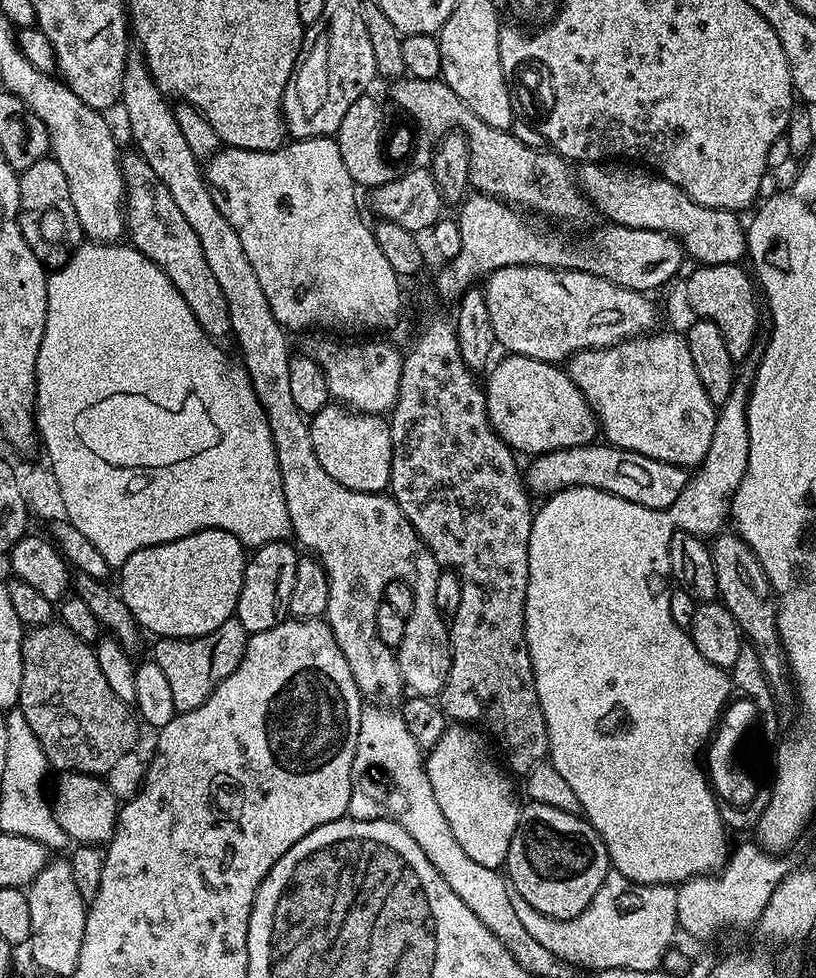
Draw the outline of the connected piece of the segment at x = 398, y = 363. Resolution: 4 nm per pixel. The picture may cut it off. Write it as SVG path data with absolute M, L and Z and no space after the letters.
M356 338L353 344L335 344L324 340L310 348L310 354L322 366L328 382L328 395L333 401L357 412L388 414L396 405L404 356L384 338Z

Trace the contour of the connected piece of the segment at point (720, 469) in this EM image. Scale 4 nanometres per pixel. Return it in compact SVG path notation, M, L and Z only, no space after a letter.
M741 371L730 390L730 398L719 405L714 434L710 438L710 450L706 458L689 475L686 486L672 505L666 509L671 523L681 532L689 532L701 538L712 538L725 531L732 510L732 499L746 478L746 462L750 462L750 430L748 429L748 396L752 393L751 371Z

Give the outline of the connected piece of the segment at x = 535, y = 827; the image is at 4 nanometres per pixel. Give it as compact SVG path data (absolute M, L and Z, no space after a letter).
M531 802L521 807L520 821L508 851L506 876L514 891L522 894L534 910L559 920L582 914L590 906L590 898L598 894L598 886L602 886L608 871L606 846L583 815Z

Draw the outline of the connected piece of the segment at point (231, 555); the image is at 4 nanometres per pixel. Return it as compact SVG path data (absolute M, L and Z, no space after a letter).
M221 528L202 530L186 538L178 538L174 542L150 546L130 554L130 558L126 558L126 562L118 568L118 593L145 633L153 632L153 637L156 638L198 638L202 634L218 630L222 622L235 617L245 563L246 549L234 534Z

